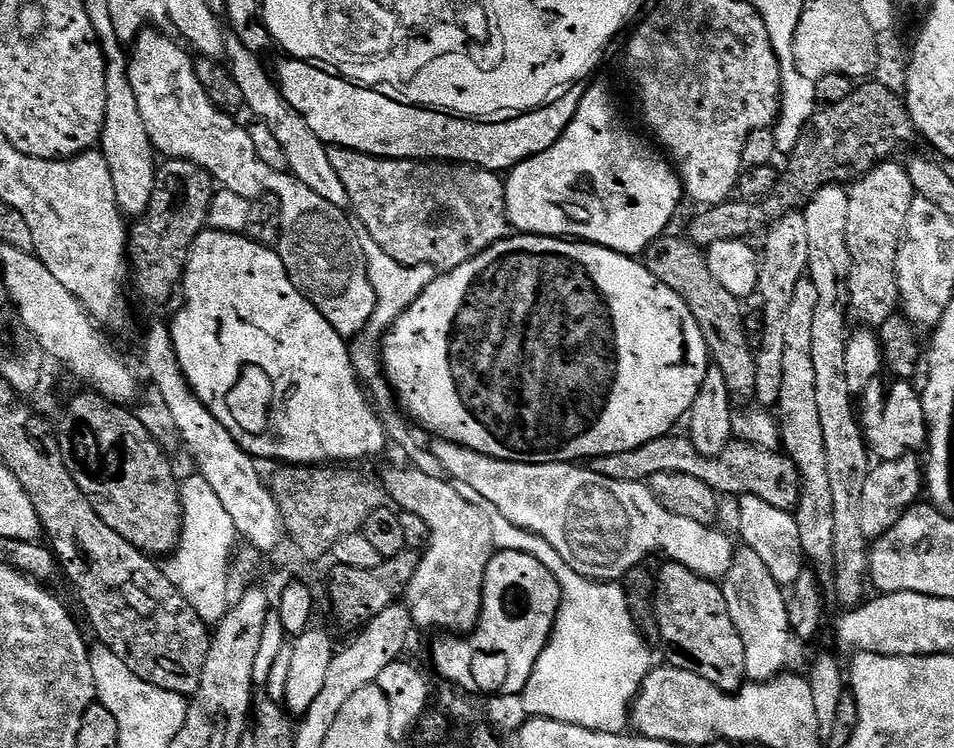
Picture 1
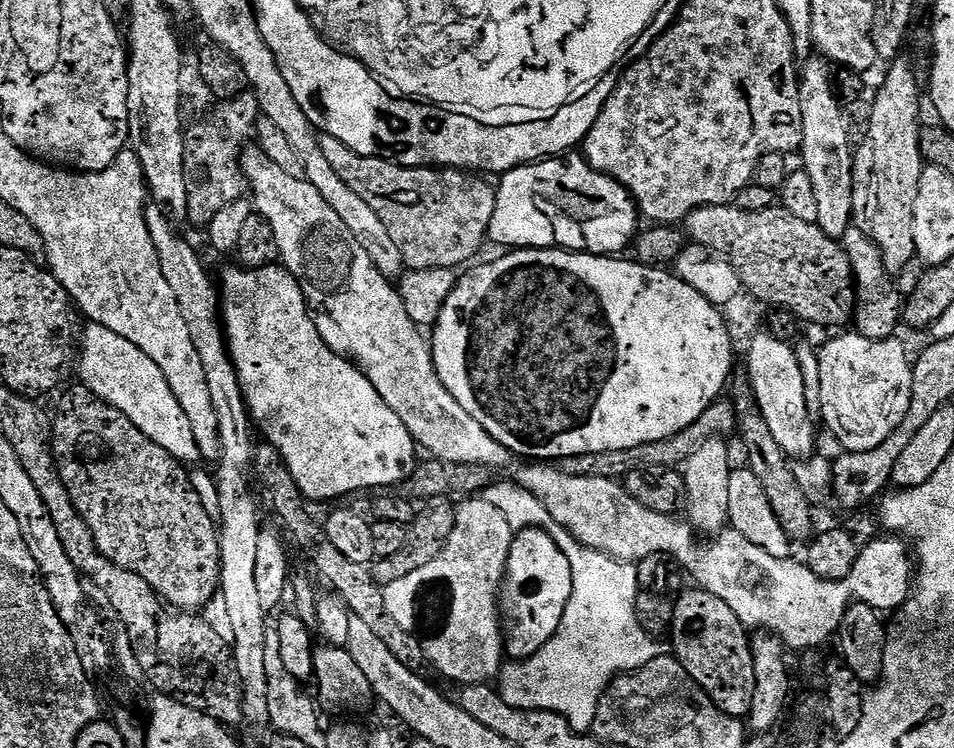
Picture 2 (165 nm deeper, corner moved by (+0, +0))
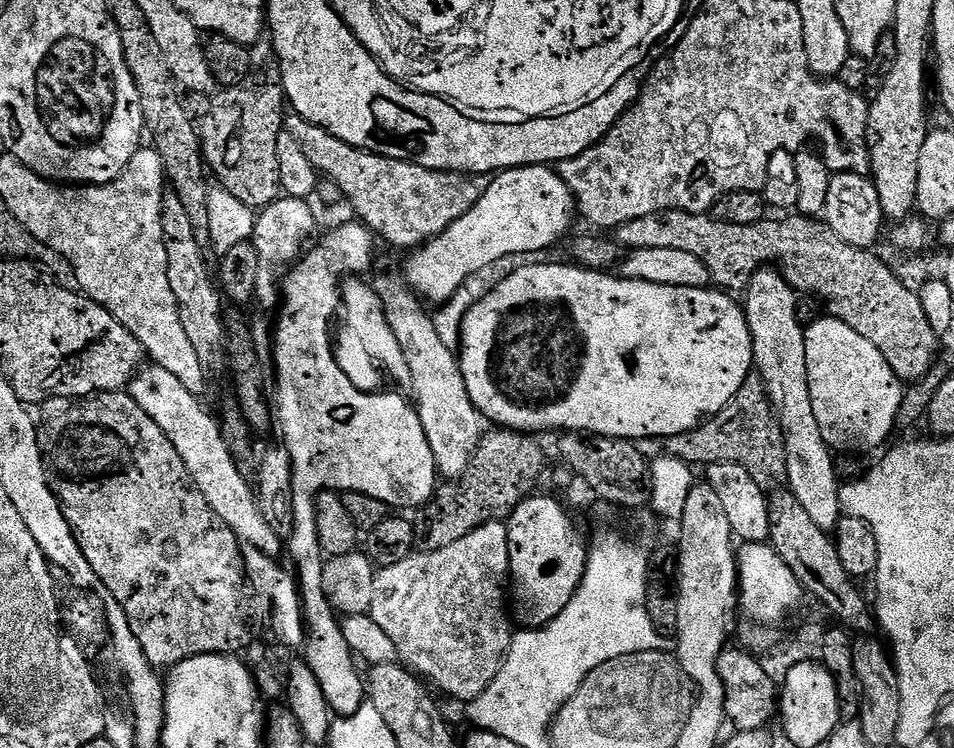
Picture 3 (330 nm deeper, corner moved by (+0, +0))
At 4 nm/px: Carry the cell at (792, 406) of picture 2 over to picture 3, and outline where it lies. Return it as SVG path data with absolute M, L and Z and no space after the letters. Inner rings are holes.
M761 270L753 274L752 281L746 289L746 295L748 297L742 300L742 307L752 335L754 368L760 373L760 377L763 378L764 384L768 388L768 396L772 399L772 406L776 409L776 416L780 419L780 425L784 431L786 454L788 455L787 487L794 494L794 498L798 498L798 502L802 502L802 506L810 513L810 518L814 523L822 526L824 532L831 533L842 515L840 511L841 481L838 479L838 464L834 459L834 452L823 440L822 431L814 416L810 382L807 381L805 327L798 322L796 313L798 293L784 281L779 271Z

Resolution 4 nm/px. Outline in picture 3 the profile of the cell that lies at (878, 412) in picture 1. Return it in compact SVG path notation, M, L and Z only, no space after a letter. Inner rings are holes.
M822 316L805 327L804 341L807 381L810 382L814 416L828 447L840 454L861 454L880 447L894 426L897 427L905 393L903 381L894 374L886 358L882 357L882 352L872 342L836 317Z

